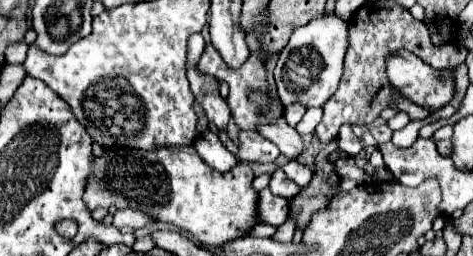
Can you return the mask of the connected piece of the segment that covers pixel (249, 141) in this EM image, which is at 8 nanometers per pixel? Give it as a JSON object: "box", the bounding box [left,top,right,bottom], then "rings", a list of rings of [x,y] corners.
{"box":[239,133,279,163],"rings":[[[239,133],[239,159],[253,163],[271,163],[279,157],[279,147],[261,133]]]}

